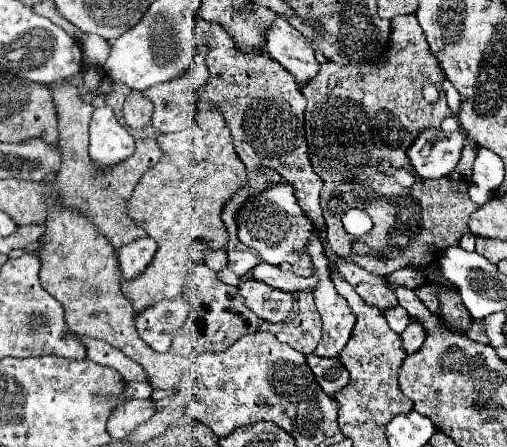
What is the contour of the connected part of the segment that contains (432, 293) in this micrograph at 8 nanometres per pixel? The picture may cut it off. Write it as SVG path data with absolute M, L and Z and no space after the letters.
M422 285L422 287L418 287L416 289L416 293L418 293L418 297L422 297L422 301L424 301L424 305L436 315L436 311L438 311L438 299L436 299L436 293L438 293L438 289L436 287L432 287L432 285Z

